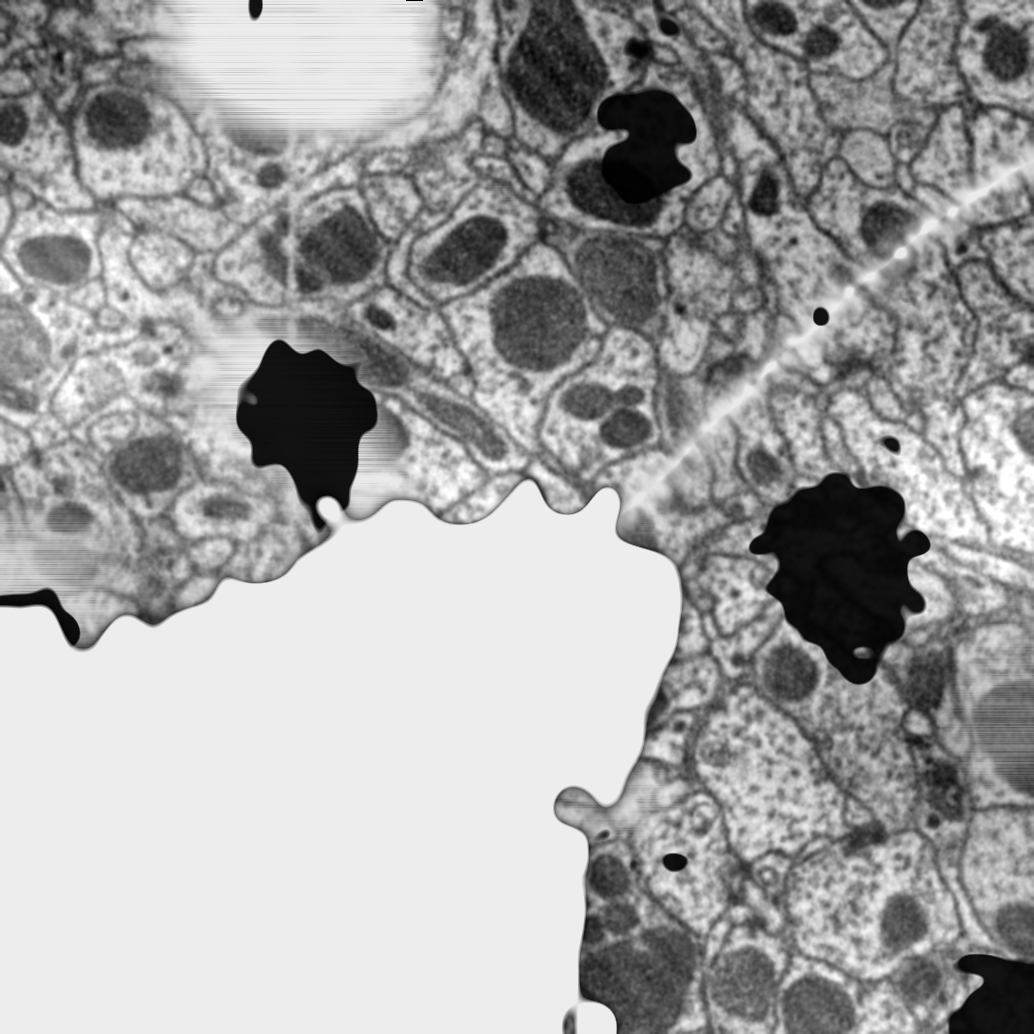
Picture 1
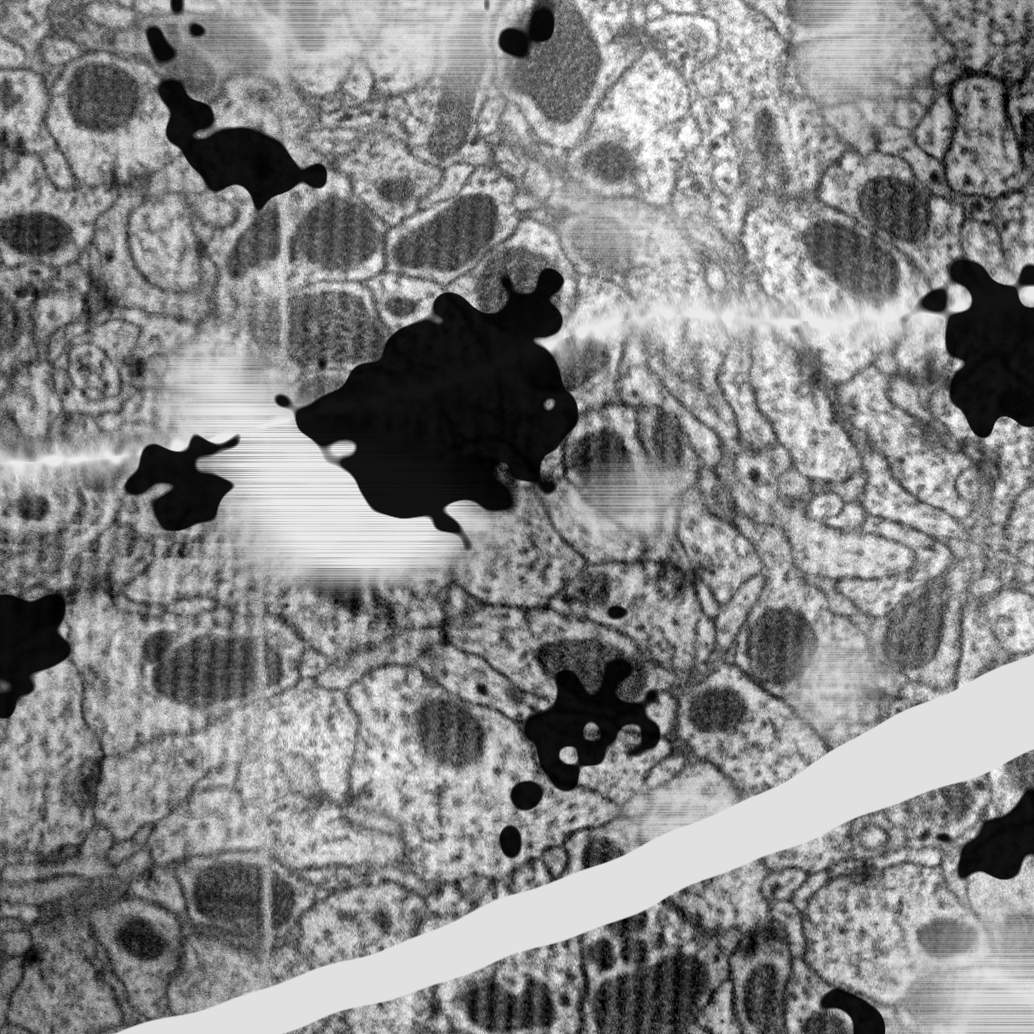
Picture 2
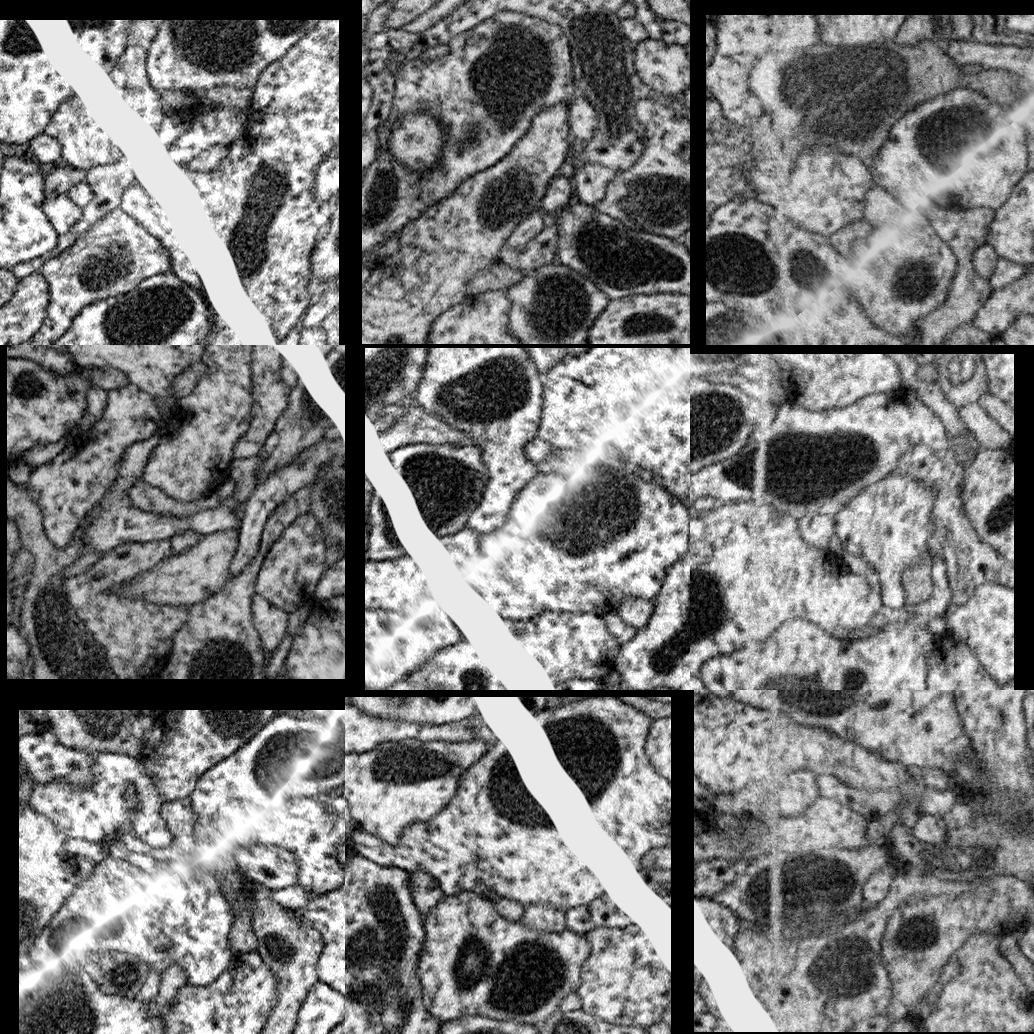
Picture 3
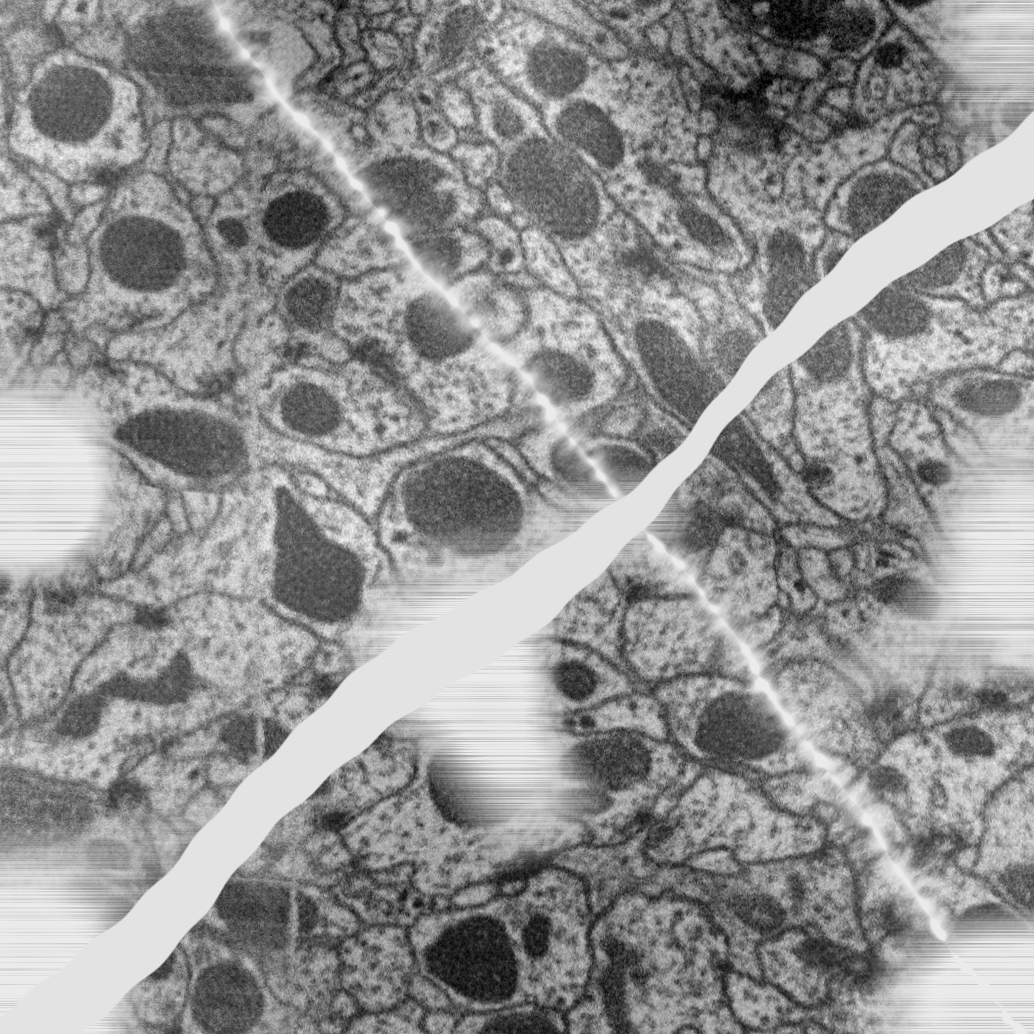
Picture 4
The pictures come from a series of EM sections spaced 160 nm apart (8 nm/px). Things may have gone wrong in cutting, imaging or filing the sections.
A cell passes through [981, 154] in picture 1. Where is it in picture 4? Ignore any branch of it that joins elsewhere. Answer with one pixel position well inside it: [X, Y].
[1016, 231]

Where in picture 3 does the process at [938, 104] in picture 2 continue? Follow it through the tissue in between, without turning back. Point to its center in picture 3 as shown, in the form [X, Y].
[62, 214]

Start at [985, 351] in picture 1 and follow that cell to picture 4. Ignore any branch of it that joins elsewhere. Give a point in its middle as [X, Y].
[997, 282]

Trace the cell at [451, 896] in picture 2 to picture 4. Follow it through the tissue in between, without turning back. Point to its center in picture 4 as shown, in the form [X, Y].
[477, 895]

